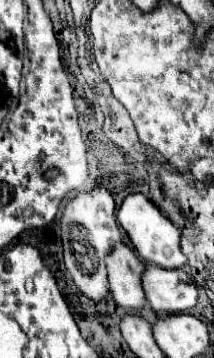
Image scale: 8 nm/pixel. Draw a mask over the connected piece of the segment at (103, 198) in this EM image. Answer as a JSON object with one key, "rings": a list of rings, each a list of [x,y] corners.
{"rings":[[[95,186],[93,190],[81,192],[67,202],[61,216],[61,240],[65,250],[65,266],[73,276],[77,288],[93,302],[103,300],[109,292],[105,256],[109,254],[113,244],[121,240],[121,232],[115,220],[115,202],[107,188]]]}

